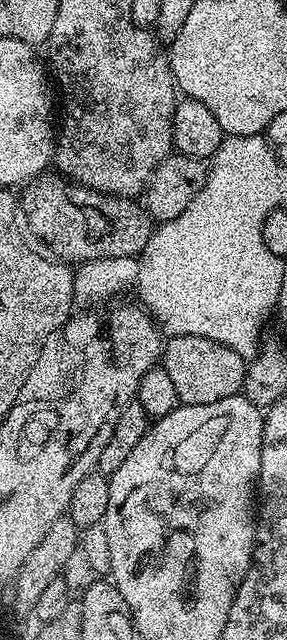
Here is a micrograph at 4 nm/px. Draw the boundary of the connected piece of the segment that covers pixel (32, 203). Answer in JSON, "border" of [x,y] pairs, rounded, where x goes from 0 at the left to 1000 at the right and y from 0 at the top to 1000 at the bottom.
{"border":[[[146,272],[105,281],[73,297],[94,306],[91,323],[101,325],[101,338],[132,367],[129,375],[157,380],[195,405],[216,409],[293,409],[352,403],[488,402],[526,372],[540,345],[474,311],[446,306],[376,306],[366,300],[334,300],[282,288],[258,288],[209,272],[171,273]]]}

